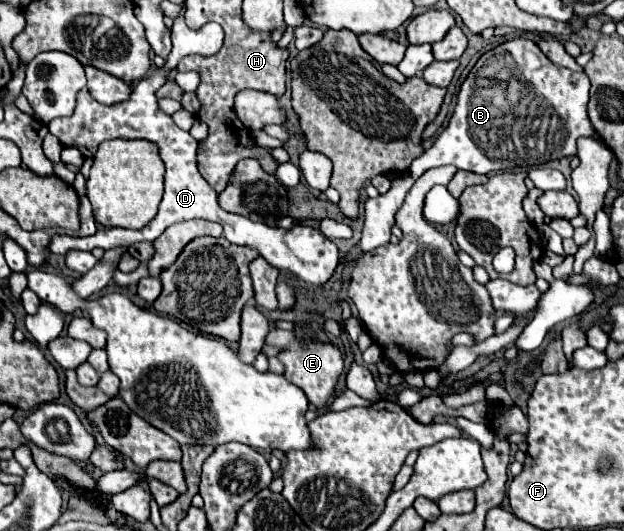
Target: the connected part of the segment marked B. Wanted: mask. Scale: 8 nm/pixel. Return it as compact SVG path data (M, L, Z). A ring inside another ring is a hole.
M529 39L505 41L495 47L495 51L483 55L461 85L459 103L447 129L409 165L407 173L391 183L389 193L365 201L361 249L373 251L389 243L391 225L395 223L395 213L403 205L405 195L413 183L433 167L455 165L457 169L487 175L499 169L531 167L567 155L573 157L577 153L577 139L595 133L587 115L589 87L587 75L585 79L575 79L573 71L551 63ZM503 67L507 67L507 89L501 93L497 71Z

